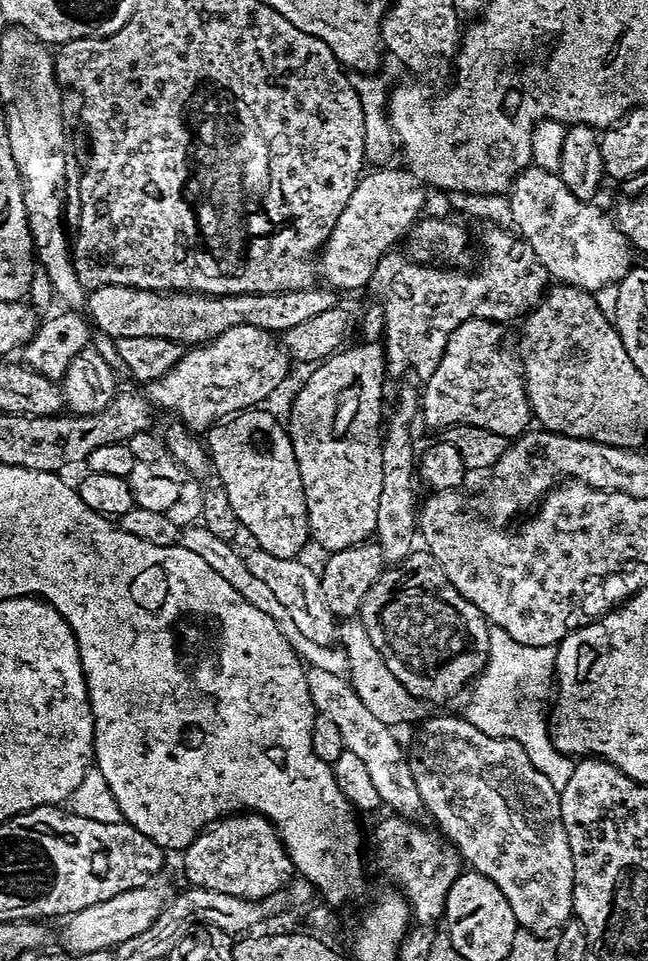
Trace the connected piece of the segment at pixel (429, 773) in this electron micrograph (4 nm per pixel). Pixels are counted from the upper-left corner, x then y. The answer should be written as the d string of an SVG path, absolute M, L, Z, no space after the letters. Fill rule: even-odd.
M460 714L431 716L417 727L421 728L412 740L412 749L408 748L406 752L427 815L436 819L435 827L460 853L463 863L471 871L490 878L502 890L523 931L541 938L555 933L574 916L574 858L562 826L557 785L552 785L551 778L532 765L533 757L517 740L482 734L478 726Z

